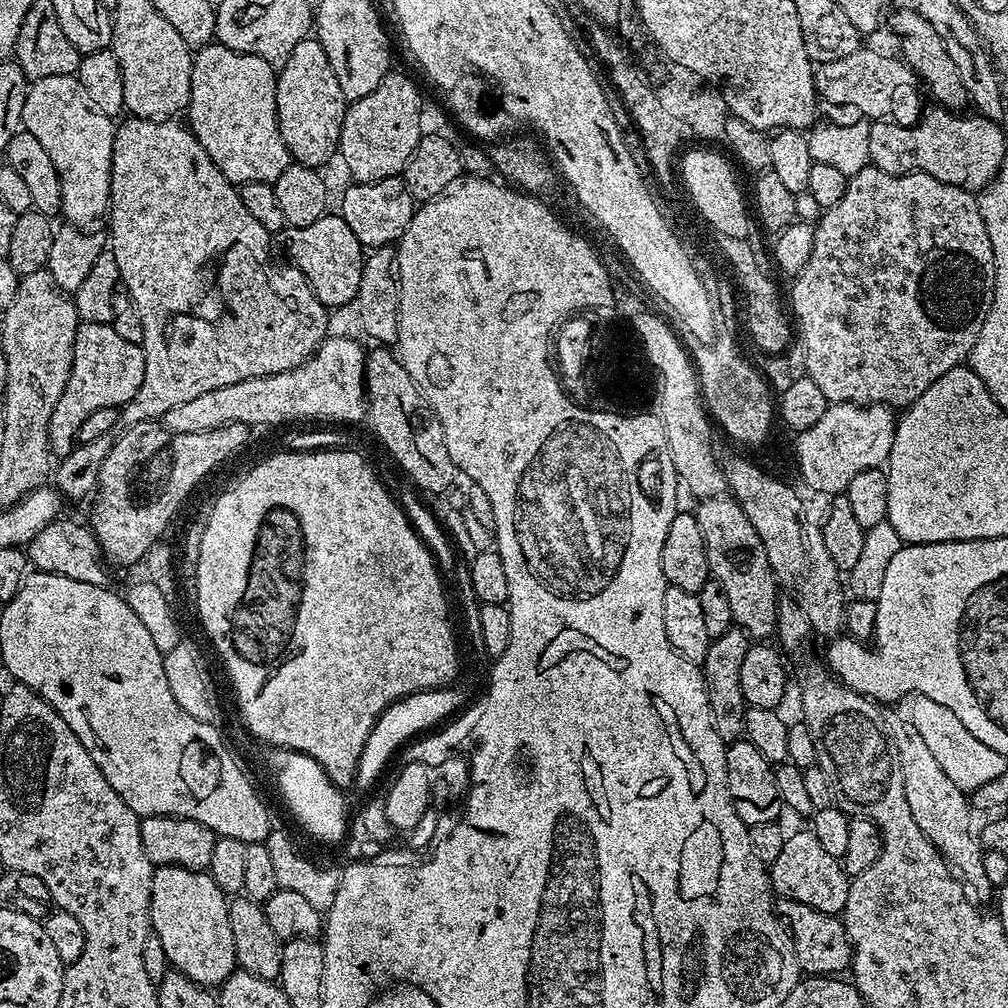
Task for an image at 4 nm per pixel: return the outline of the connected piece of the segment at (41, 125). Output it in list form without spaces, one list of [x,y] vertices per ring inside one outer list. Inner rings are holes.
[[[75,75],[31,81],[20,118],[23,131],[42,142],[54,170],[58,170],[63,219],[82,229],[92,226],[88,224],[95,220],[103,221],[112,198],[112,147],[116,137],[113,121],[92,107]]]

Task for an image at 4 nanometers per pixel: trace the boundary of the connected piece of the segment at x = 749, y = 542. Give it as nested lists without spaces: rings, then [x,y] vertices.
[[[727,495],[704,498],[694,508],[694,517],[698,522],[698,530],[704,539],[704,553],[708,563],[711,579],[717,580],[726,594],[726,602],[730,602],[730,614],[735,627],[743,630],[753,641],[764,642],[776,630],[776,605],[778,603],[778,585],[766,558],[766,550],[757,530],[750,524],[750,519],[743,512],[743,507],[735,499]]]

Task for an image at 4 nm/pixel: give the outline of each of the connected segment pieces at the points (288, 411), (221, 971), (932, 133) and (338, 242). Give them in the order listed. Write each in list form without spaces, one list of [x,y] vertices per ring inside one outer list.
[[[329,335],[297,368],[210,390],[191,402],[174,406],[162,417],[162,423],[171,432],[205,432],[223,424],[265,426],[276,420],[284,424],[290,420],[356,420],[359,416],[361,419],[366,412],[365,355],[358,341]]]
[[[165,864],[157,867],[152,873],[151,931],[155,939],[156,936],[160,939],[160,948],[164,951],[165,958],[172,963],[169,965],[201,986],[219,986],[231,972],[237,971],[234,938],[230,934],[228,918],[229,903],[229,897],[219,888],[207,871],[195,872],[177,868],[174,864]]]
[[[941,106],[921,115],[920,123],[910,128],[887,122],[868,124],[868,158],[871,167],[892,176],[907,172],[930,174],[938,182],[958,186],[973,194],[979,193],[996,177],[1002,158],[1006,155],[1004,132],[995,120],[976,114],[957,114]]]
[[[339,214],[320,216],[318,222],[310,222],[310,226],[285,227],[279,233],[278,240],[284,243],[284,248],[292,259],[289,261],[304,275],[318,302],[322,302],[325,308],[335,310],[355,301],[366,252],[358,238],[354,238],[354,230],[346,226]]]

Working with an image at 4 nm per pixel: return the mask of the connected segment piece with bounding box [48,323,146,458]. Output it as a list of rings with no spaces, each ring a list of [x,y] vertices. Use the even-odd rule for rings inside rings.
[[[81,323],[74,338],[74,354],[70,378],[66,382],[66,390],[62,390],[62,398],[52,411],[48,427],[48,447],[57,457],[64,457],[74,447],[78,426],[90,418],[94,410],[103,408],[119,409],[129,404],[138,394],[138,386],[142,386],[146,374],[144,349],[134,342],[126,342],[111,324]]]

